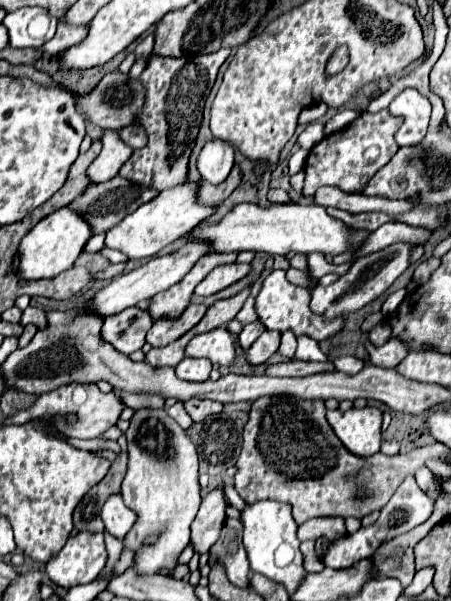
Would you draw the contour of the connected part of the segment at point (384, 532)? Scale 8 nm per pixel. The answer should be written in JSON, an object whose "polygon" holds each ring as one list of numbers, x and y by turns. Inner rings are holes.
{"polygon":[[411,476,411,478,405,478,405,482,397,488,397,492,391,496,391,500,383,506,381,516,379,516,379,520,377,520,373,526,359,528,359,532,349,534,347,538,343,538,343,540,339,540,339,542,333,542,333,544,329,546,329,554,327,554,325,560,323,560,325,566,329,566,329,568,349,568,351,564,359,562,361,558,373,556,375,550,377,550,381,544,393,540,395,536,401,536,401,534,413,530,415,526,419,526,421,522,425,522,425,520,431,516,433,506,435,506,435,500,429,498,429,496,417,486,415,478,413,478,413,476]]}

